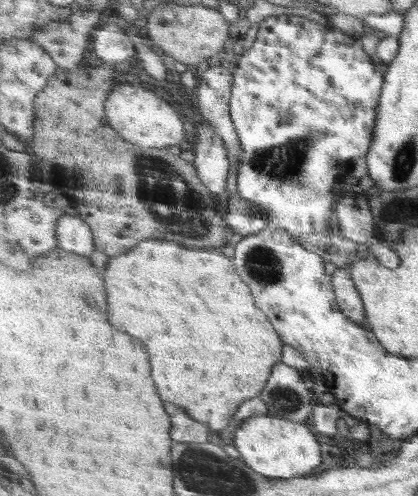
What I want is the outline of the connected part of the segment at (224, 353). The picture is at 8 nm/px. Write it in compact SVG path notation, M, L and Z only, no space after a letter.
M147 240L141 248L111 258L103 272L109 284L109 318L117 328L143 338L149 346L153 356L153 376L161 388L163 400L181 404L195 420L201 420L215 430L229 428L231 418L237 414L241 404L263 394L273 368L283 362L285 352L285 344L277 328L257 306L251 286L240 276L236 262L225 256L223 249L189 248L173 240Z

